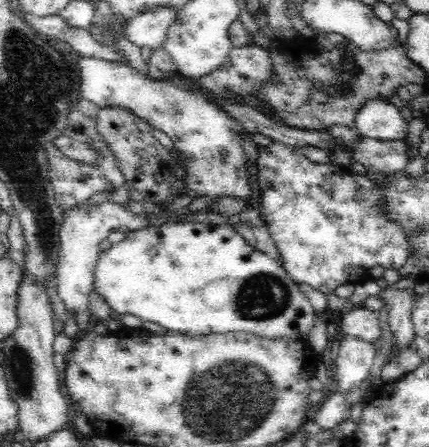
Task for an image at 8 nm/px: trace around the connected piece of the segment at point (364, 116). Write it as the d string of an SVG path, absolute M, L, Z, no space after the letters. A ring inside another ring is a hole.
M379 96L379 98L371 98L365 102L361 108L355 110L354 125L366 138L393 141L403 140L407 137L409 123L402 115L402 111L396 109L389 97Z

